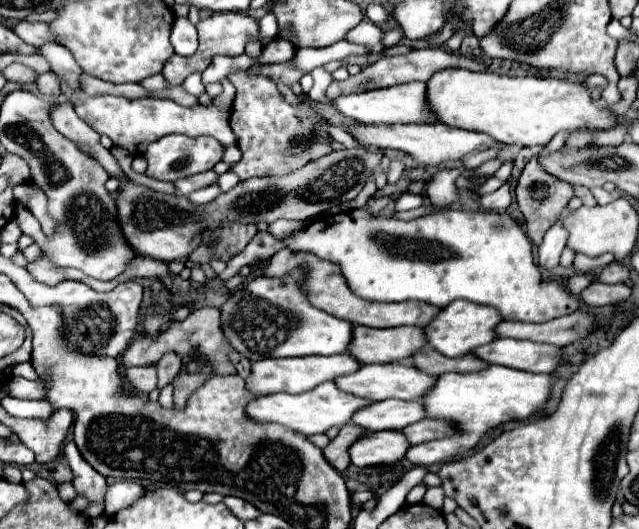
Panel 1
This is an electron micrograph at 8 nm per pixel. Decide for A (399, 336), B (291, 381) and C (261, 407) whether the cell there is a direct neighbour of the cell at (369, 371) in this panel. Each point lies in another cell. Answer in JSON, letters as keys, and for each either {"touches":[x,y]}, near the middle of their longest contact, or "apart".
{"A":{"touches":[383,363]},"B":{"touches":[349,373]},"C":{"touches":[352,393]}}

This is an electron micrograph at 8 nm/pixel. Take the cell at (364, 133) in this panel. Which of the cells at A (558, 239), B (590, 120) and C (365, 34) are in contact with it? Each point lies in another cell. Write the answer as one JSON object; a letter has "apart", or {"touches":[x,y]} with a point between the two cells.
{"A":"apart","B":{"touches":[470,130]},"C":"apart"}

